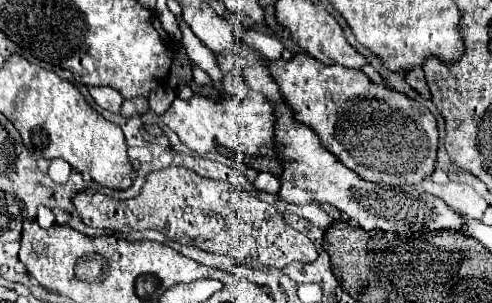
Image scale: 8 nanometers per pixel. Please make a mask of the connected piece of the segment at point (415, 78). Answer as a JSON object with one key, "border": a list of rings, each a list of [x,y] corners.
{"border":[[[414,66],[414,68],[406,70],[406,72],[404,72],[404,78],[406,78],[406,82],[408,82],[416,92],[420,92],[424,98],[430,98],[430,90],[428,90],[428,86],[426,86],[422,66]]]}

